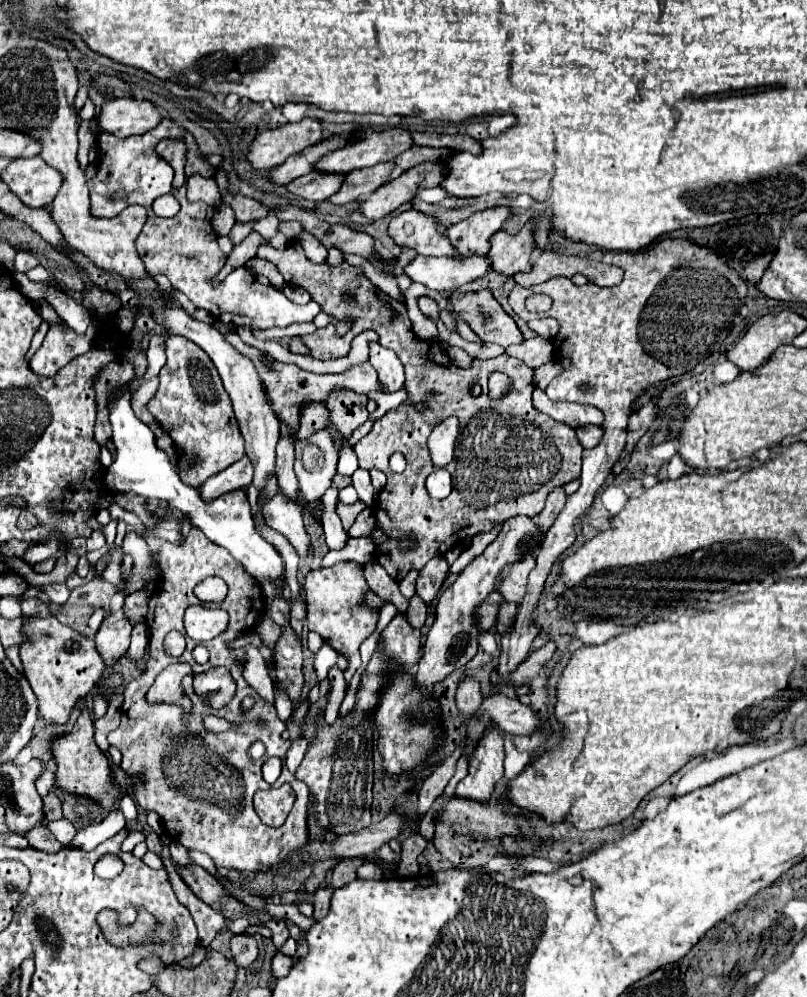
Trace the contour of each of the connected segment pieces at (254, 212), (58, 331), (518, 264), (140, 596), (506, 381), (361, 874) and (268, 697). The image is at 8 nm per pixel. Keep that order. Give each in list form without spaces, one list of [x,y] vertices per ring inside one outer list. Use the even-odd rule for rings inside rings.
[[[242,193],[232,197],[230,207],[234,209],[238,223],[250,223],[250,221],[256,221],[256,219],[262,219],[268,215],[268,209],[264,205],[260,205],[256,199],[246,197]]]
[[[90,323],[86,335],[76,335],[72,329],[52,325],[44,337],[42,347],[30,359],[32,373],[40,377],[54,377],[68,361],[92,349],[98,337],[98,323]]]
[[[528,219],[518,233],[508,233],[500,229],[492,235],[492,247],[488,257],[492,259],[492,269],[506,275],[516,275],[518,271],[532,269],[530,255],[536,249],[536,221]]]
[[[146,589],[134,591],[132,595],[128,595],[128,597],[126,597],[124,613],[126,613],[126,617],[128,617],[132,623],[138,623],[138,621],[144,621],[144,619],[146,619],[148,599],[150,599],[150,595],[146,593]]]
[[[493,372],[488,377],[488,395],[491,399],[504,397],[511,388],[511,380],[508,376],[500,372]]]
[[[364,861],[362,867],[358,869],[358,879],[380,879],[382,871],[372,863],[372,861]]]
[[[246,645],[244,647],[244,679],[248,681],[248,685],[268,703],[274,703],[274,683],[268,675],[264,657],[260,653],[258,647],[254,645]]]

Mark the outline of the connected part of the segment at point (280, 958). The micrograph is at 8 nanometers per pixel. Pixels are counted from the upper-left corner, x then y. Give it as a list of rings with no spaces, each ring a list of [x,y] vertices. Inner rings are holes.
[[[276,953],[274,959],[272,959],[272,973],[274,973],[274,977],[276,979],[286,977],[290,969],[292,969],[292,957],[282,955],[282,953]]]

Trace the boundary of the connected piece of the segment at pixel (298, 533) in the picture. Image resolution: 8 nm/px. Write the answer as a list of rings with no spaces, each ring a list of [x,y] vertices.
[[[278,491],[276,497],[264,505],[264,519],[272,529],[282,533],[290,541],[290,545],[296,549],[300,559],[308,557],[310,533],[308,533],[306,523],[302,519],[302,507],[290,503]]]

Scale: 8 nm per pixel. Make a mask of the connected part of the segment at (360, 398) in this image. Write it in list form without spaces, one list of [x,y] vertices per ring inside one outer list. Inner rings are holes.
[[[338,391],[344,395],[334,395],[328,397],[328,409],[330,409],[330,419],[332,419],[332,437],[336,443],[336,449],[340,447],[340,439],[336,437],[334,431],[340,431],[342,437],[350,437],[352,431],[362,425],[368,419],[368,395],[358,395],[358,393],[348,393],[348,391]]]

